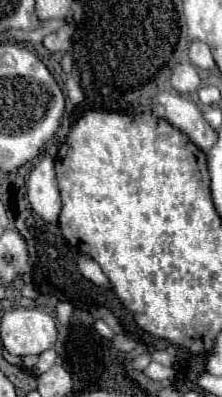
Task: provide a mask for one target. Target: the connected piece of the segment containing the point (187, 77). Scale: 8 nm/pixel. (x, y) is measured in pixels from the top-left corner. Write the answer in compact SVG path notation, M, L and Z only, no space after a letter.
M181 63L175 67L175 71L171 75L171 85L175 87L175 91L189 95L189 93L195 93L199 89L201 79L199 79L197 69L191 63Z

